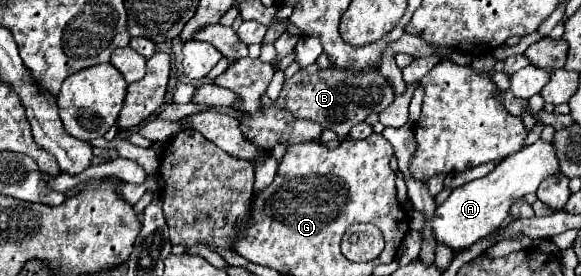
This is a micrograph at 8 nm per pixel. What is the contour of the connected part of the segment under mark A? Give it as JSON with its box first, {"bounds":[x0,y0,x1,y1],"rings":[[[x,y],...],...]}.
{"bounds":[431,140,559,252],"rings":[[[537,140],[535,144],[523,148],[521,152],[505,158],[501,164],[497,164],[497,168],[491,174],[455,188],[451,196],[441,206],[437,206],[431,218],[433,238],[439,244],[449,246],[453,252],[469,248],[479,238],[493,232],[509,216],[513,200],[523,198],[529,192],[535,192],[547,176],[557,172],[559,172],[559,162],[553,144]]]}

